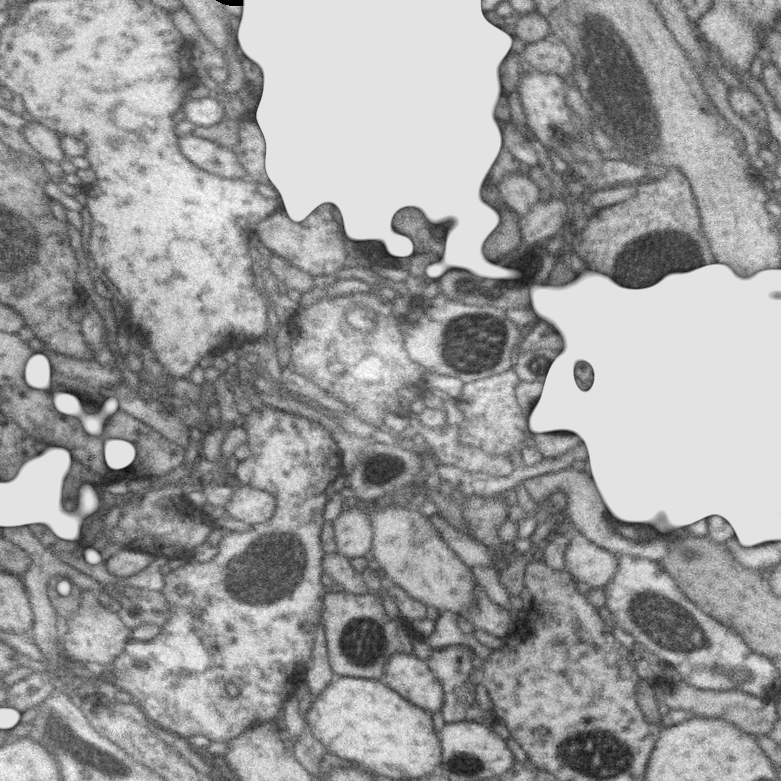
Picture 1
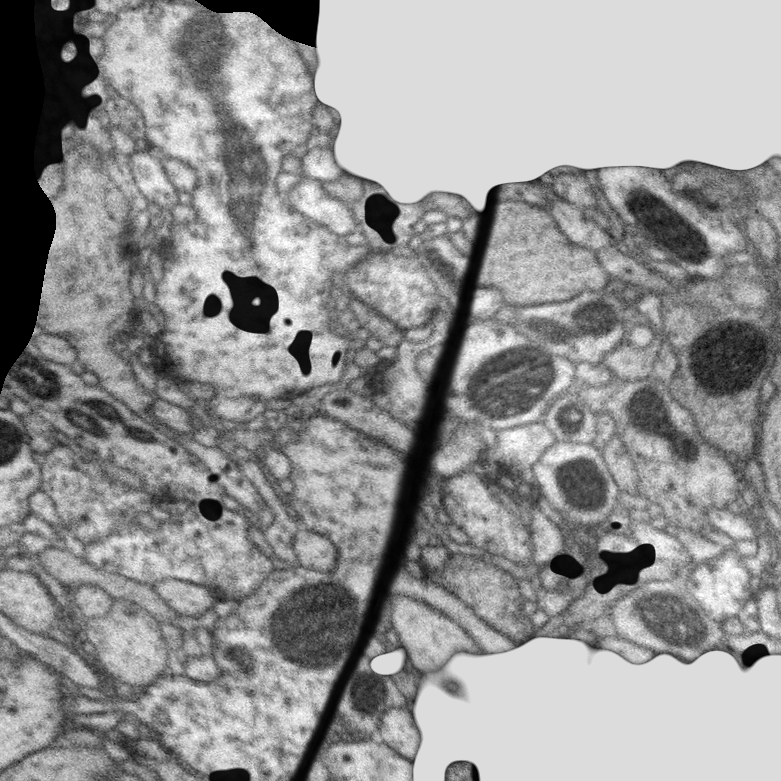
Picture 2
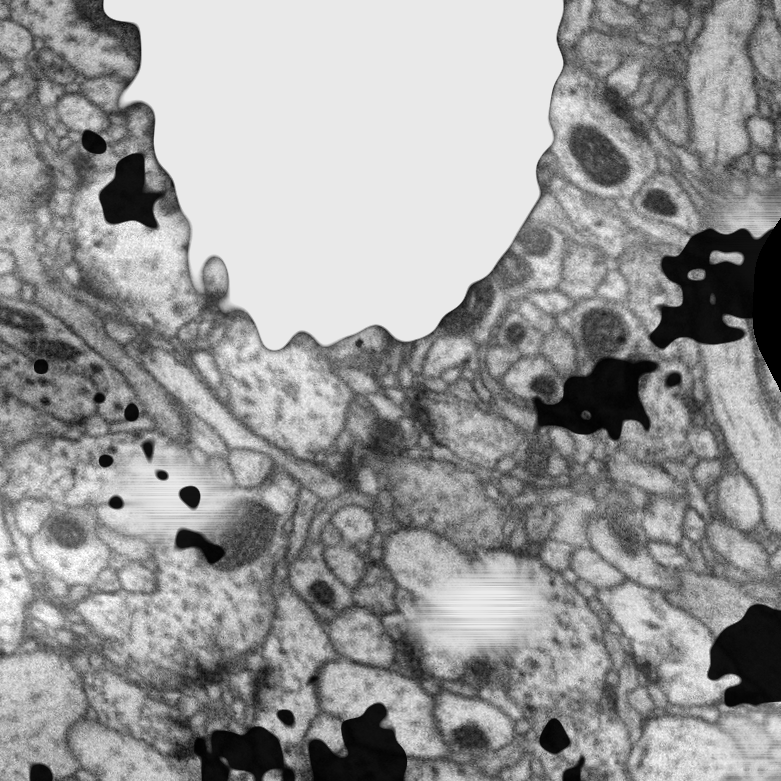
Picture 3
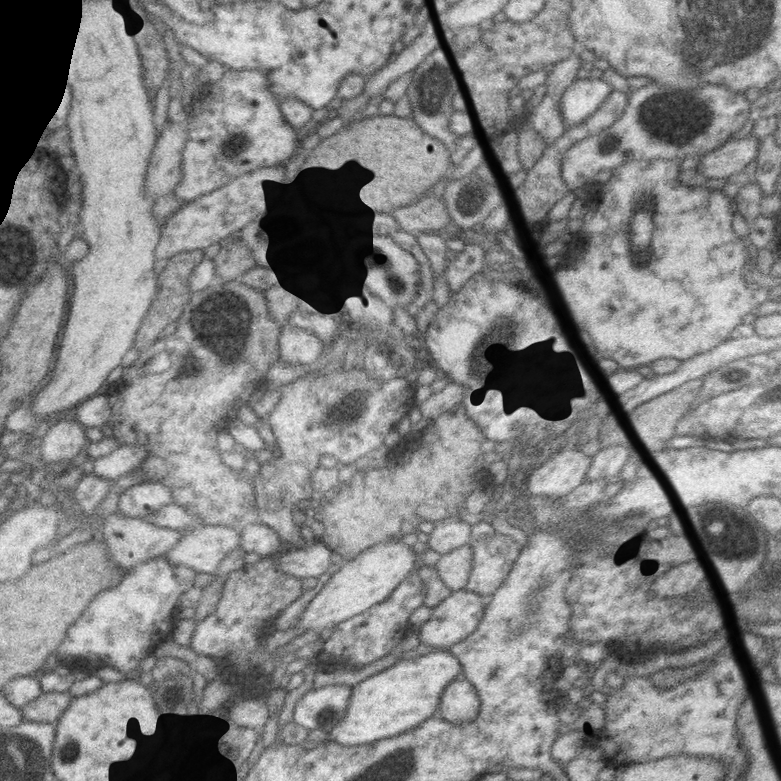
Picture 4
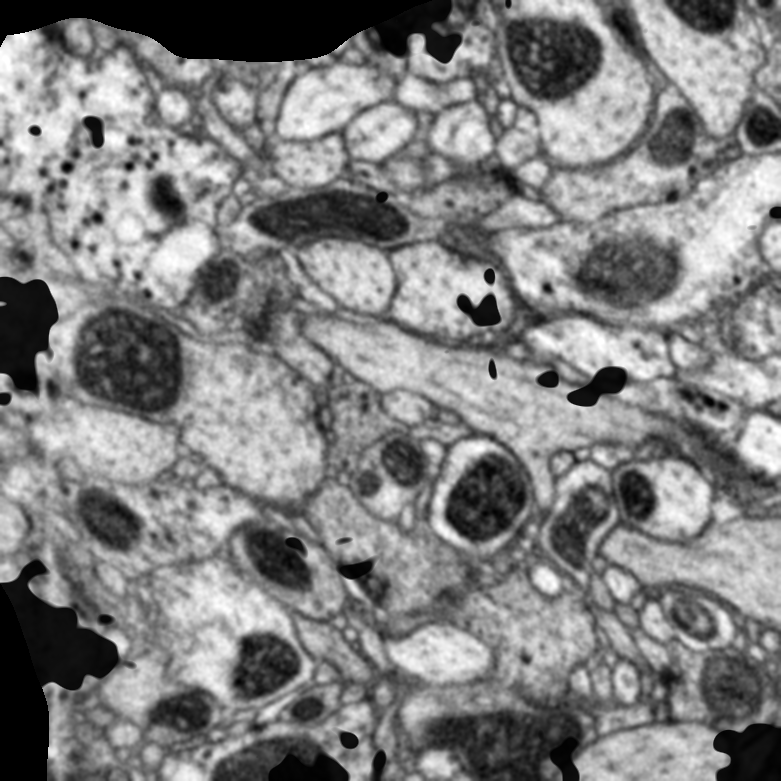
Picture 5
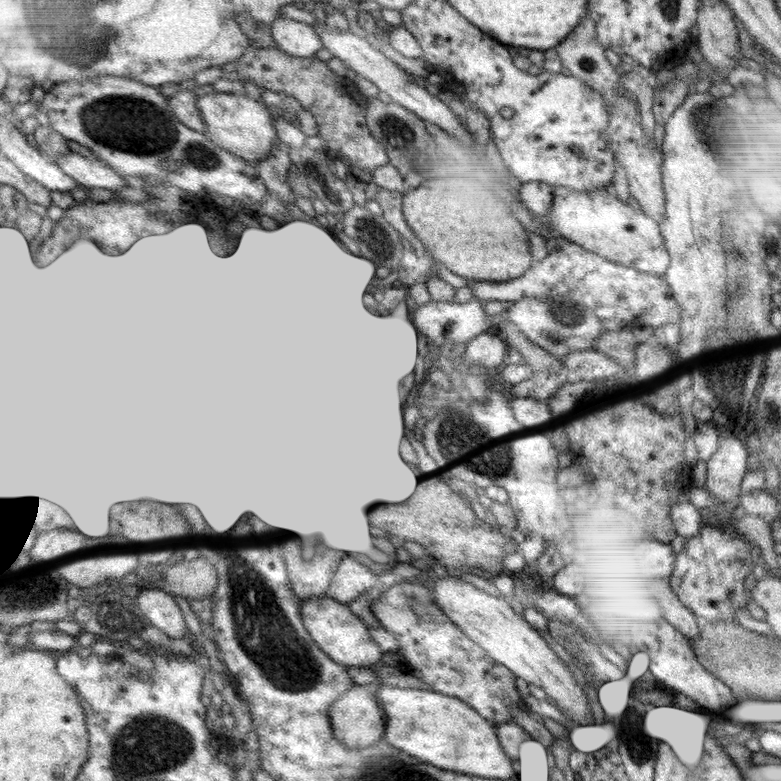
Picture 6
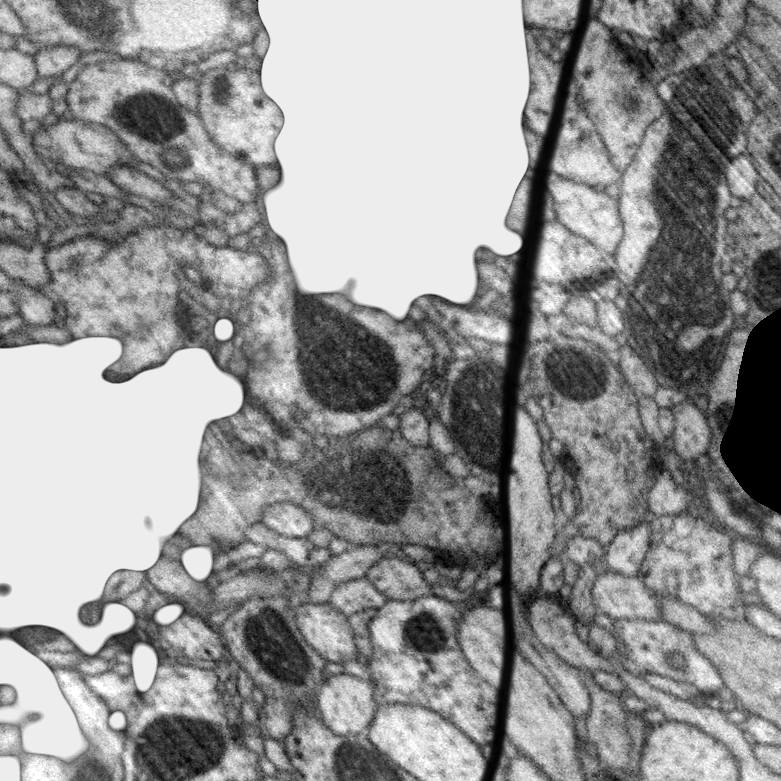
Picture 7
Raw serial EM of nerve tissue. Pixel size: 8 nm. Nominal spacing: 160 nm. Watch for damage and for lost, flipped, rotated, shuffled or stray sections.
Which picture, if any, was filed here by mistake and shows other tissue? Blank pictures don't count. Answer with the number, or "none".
5

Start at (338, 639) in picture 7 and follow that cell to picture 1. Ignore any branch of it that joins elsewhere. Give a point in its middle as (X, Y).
(409, 677)

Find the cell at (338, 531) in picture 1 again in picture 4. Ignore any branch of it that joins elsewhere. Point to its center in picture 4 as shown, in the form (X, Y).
(453, 533)

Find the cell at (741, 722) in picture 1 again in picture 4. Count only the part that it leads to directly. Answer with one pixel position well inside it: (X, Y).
(49, 707)

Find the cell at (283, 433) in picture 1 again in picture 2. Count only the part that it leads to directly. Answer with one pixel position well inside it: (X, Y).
(292, 671)

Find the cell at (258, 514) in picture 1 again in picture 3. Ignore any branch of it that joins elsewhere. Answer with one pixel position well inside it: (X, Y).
(250, 468)

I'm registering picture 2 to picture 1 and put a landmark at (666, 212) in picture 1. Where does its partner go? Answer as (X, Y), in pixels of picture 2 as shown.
(748, 287)

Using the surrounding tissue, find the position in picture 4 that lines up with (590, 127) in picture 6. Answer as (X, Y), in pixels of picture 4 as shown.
(234, 55)

